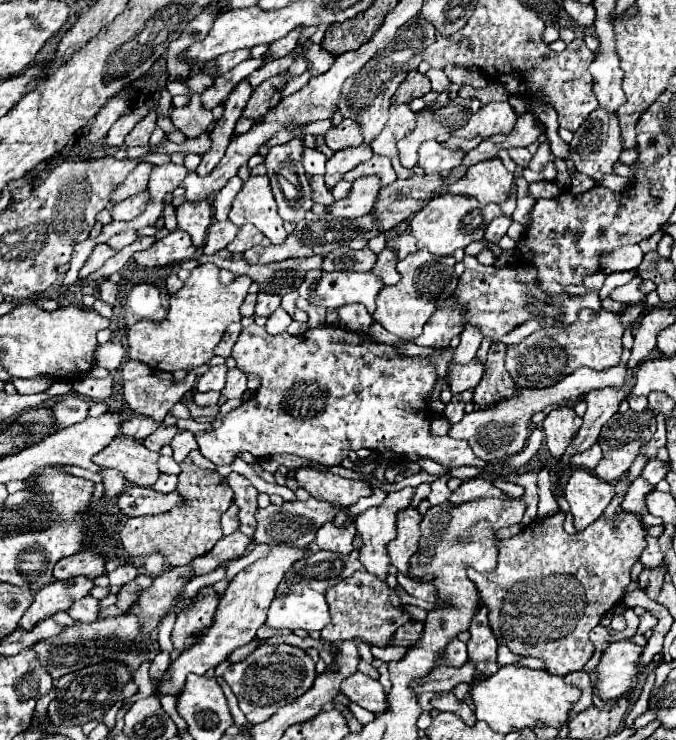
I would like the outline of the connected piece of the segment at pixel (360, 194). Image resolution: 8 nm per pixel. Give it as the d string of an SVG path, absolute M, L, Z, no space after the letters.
M376 176L358 178L352 182L348 196L328 204L326 212L342 218L360 218L372 210L378 190L380 190L380 180Z

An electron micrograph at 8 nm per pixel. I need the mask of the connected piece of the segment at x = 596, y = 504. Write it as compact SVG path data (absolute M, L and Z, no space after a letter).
M576 468L564 486L564 498L568 500L570 512L574 514L576 530L584 530L594 520L598 520L612 496L614 484L602 482L584 468Z

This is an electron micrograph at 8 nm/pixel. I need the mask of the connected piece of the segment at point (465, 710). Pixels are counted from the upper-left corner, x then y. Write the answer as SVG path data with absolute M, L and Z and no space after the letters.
M448 690L448 692L438 692L438 694L434 694L434 698L432 698L432 708L436 708L436 710L448 710L448 712L456 712L456 714L460 714L466 722L476 722L476 718L474 718L474 712L468 708L468 704L466 702L462 702L462 700L458 700L456 698L456 694L452 692L452 690Z

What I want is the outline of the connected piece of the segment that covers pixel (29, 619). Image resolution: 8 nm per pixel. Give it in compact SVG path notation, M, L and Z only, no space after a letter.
M76 576L68 582L64 580L56 580L52 584L42 586L36 594L34 594L34 602L32 606L24 612L20 626L24 628L32 628L36 622L52 616L58 610L68 610L68 606L72 606L74 600L80 600L84 596L88 596L90 588L94 586L94 582L86 576Z

